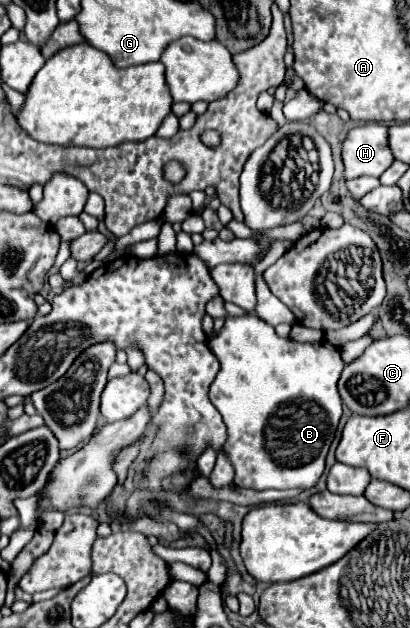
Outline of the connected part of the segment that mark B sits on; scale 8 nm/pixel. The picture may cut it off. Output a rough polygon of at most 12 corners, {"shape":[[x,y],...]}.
{"shape":[[228,316],[210,402],[234,484],[312,488],[342,416],[326,340]]}

